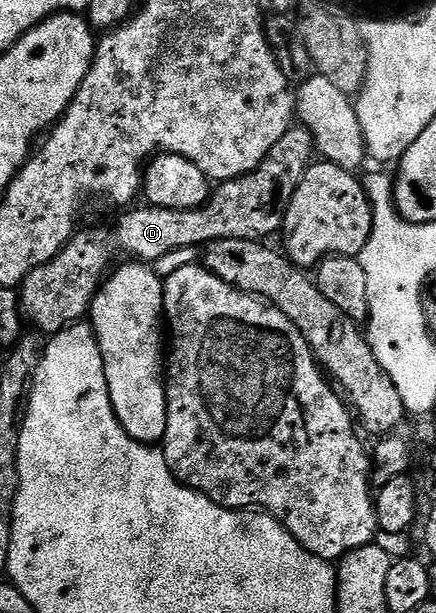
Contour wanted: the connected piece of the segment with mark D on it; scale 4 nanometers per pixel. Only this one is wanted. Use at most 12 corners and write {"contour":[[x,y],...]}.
{"contour":[[294,125],[204,207],[78,230],[22,281],[41,333],[84,320],[110,270],[216,239],[268,240],[314,159]]}

